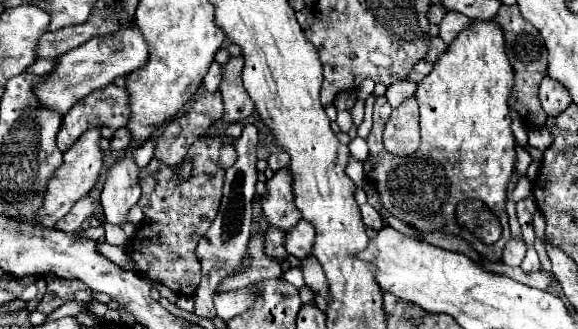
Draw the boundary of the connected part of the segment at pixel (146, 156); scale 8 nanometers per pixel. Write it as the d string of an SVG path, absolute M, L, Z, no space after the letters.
M147 140L147 142L143 142L139 148L133 150L133 160L135 160L135 164L137 164L139 168L145 168L145 166L151 162L151 158L153 158L153 148L155 148L155 142L153 142L153 140Z

